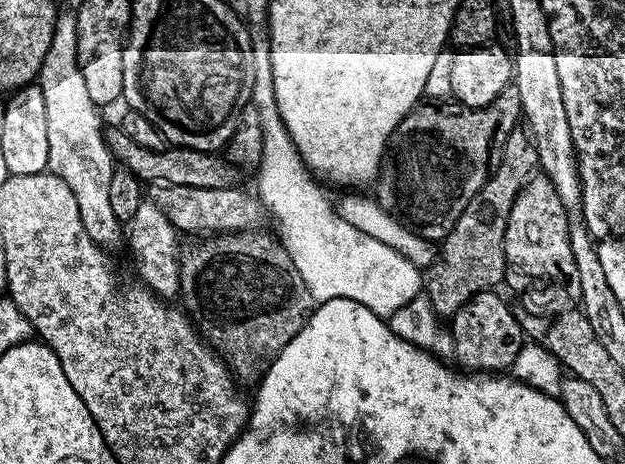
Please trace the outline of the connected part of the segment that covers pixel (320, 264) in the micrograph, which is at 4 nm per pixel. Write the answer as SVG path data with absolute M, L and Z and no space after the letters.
M262 21L251 24L249 35L254 67L250 101L258 109L263 141L262 157L255 172L257 179L254 193L263 210L274 215L280 231L278 237L301 274L302 281L310 289L313 300L318 303L334 299L358 301L380 318L387 318L392 335L422 348L442 361L449 360L454 356L452 332L445 326L441 327L441 320L433 311L428 298L420 295L424 287L421 268L402 257L397 250L359 232L338 217L333 202L330 199L328 201L319 187L321 184L305 166L278 113L267 24Z

